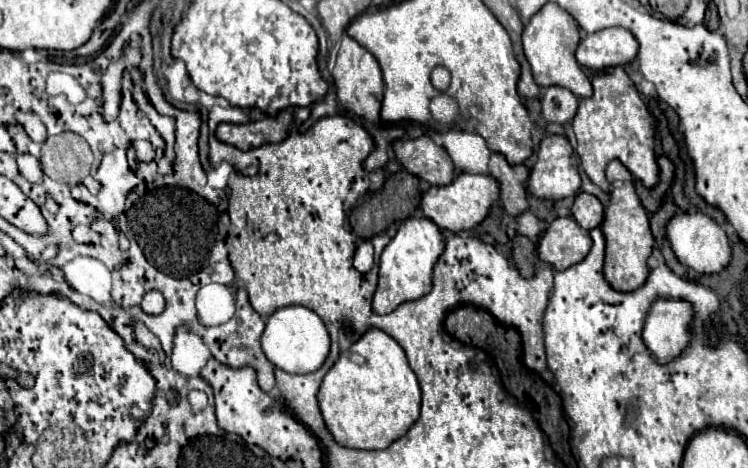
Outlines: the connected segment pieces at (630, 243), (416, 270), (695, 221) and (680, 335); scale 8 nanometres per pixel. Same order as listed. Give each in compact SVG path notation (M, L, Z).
M612 160L606 170L606 178L612 182L614 190L610 192L610 204L606 208L606 216L602 222L602 232L606 236L606 260L604 260L604 278L608 284L618 290L618 292L632 292L644 286L650 268L648 268L648 258L654 250L654 236L650 232L650 218L648 212L644 210L636 190L634 190L634 180L630 172L618 162Z
M426 216L404 220L380 256L380 282L372 300L372 310L376 314L390 314L398 304L426 296L432 290L432 270L442 252L442 230L432 224L432 220Z
M680 212L668 222L668 240L676 258L700 274L716 274L730 262L730 244L726 232L702 212Z
M656 300L644 324L644 342L658 362L674 360L690 342L692 306L688 302Z

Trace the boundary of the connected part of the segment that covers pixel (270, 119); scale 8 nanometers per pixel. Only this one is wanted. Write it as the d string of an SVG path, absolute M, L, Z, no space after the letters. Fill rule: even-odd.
M280 110L278 116L266 116L248 124L220 124L216 130L216 138L240 150L250 150L262 144L282 142L288 136L290 122L292 112Z

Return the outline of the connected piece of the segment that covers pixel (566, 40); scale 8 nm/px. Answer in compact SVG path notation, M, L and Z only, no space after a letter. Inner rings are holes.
M552 2L544 4L544 8L530 18L528 26L524 28L522 40L524 40L524 56L532 66L532 76L538 86L544 86L544 88L562 86L578 98L592 96L590 78L584 74L584 70L576 60L580 30L576 20L568 12L564 12L558 4L552 4Z

